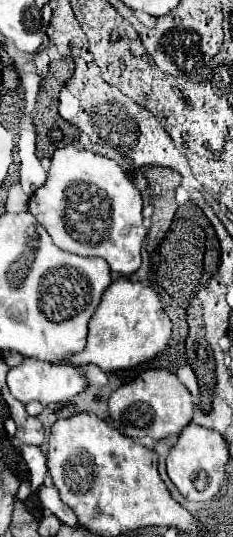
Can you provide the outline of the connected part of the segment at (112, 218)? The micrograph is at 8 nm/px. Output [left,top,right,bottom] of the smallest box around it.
[28,145,146,277]

